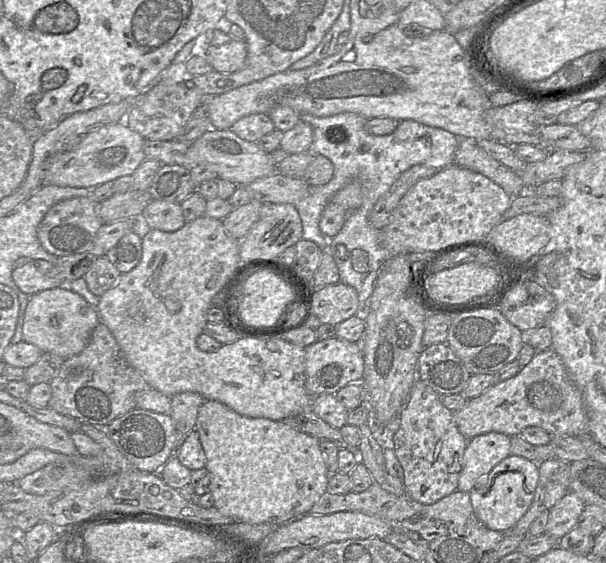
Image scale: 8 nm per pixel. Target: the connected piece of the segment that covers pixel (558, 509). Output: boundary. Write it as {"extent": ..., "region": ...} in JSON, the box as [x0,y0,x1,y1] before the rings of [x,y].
{"extent":[544,491,584,540],"region":[[[569,491],[549,510],[544,533],[559,540],[576,527],[584,506],[583,501],[575,493]]]}

